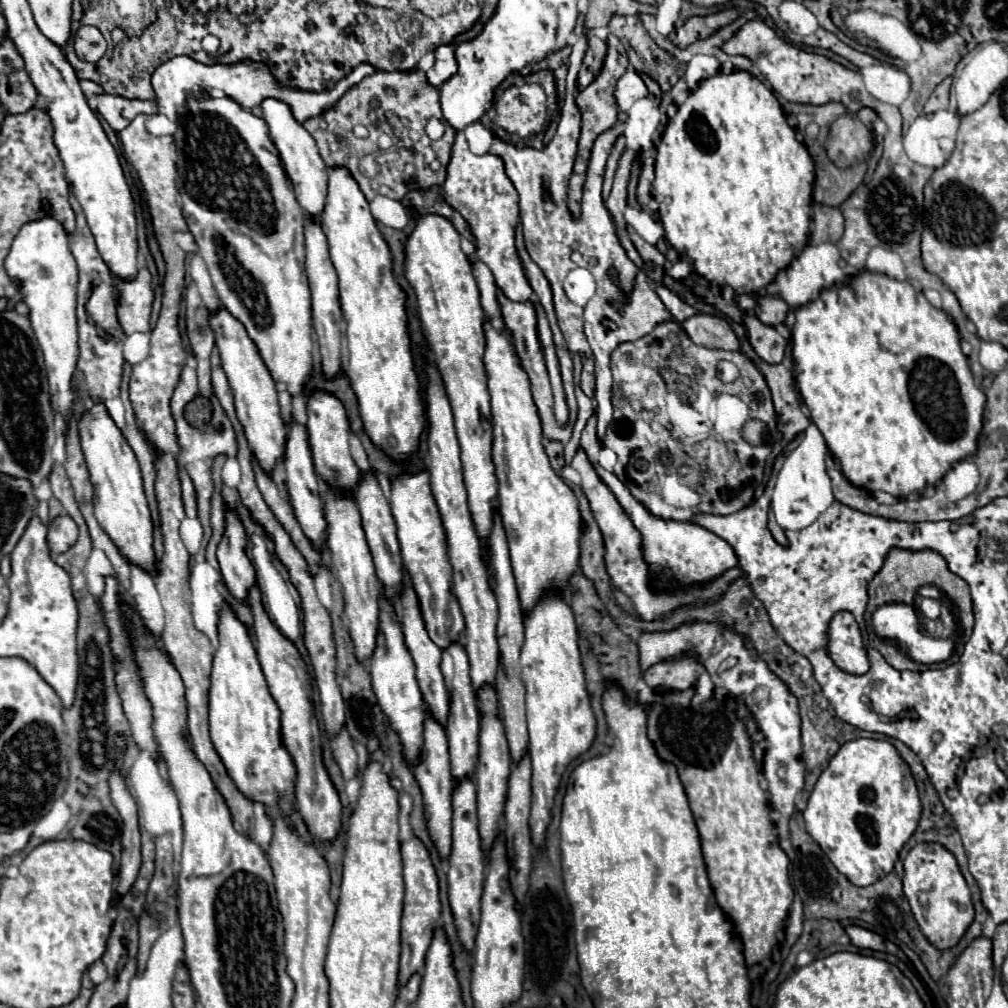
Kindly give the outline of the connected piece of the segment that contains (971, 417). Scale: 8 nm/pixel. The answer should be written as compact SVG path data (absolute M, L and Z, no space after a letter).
M862 271L860 275L856 275L856 279L848 279L836 285L836 289L828 289L828 287L822 289L814 301L798 307L794 315L796 315L796 321L792 327L790 345L792 345L798 391L810 411L814 425L824 435L828 449L840 461L842 473L852 485L868 491L886 491L894 497L906 497L912 491L924 491L928 483L938 483L948 473L952 463L962 461L968 455L974 455L976 439L982 429L982 409L986 403L986 395L974 383L968 359L960 349L960 337L952 319L942 309L930 305L926 297L920 291L914 291L908 281L898 281L888 275Z

